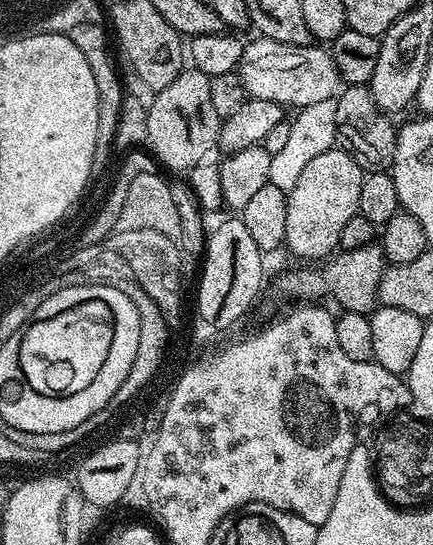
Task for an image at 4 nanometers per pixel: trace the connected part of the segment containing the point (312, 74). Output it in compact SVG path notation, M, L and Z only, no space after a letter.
M261 36L255 39L255 42L245 43L236 69L249 97L272 100L283 108L301 108L308 104L320 104L320 100L334 98L339 93L338 69L330 59L329 49L318 44L293 46Z

